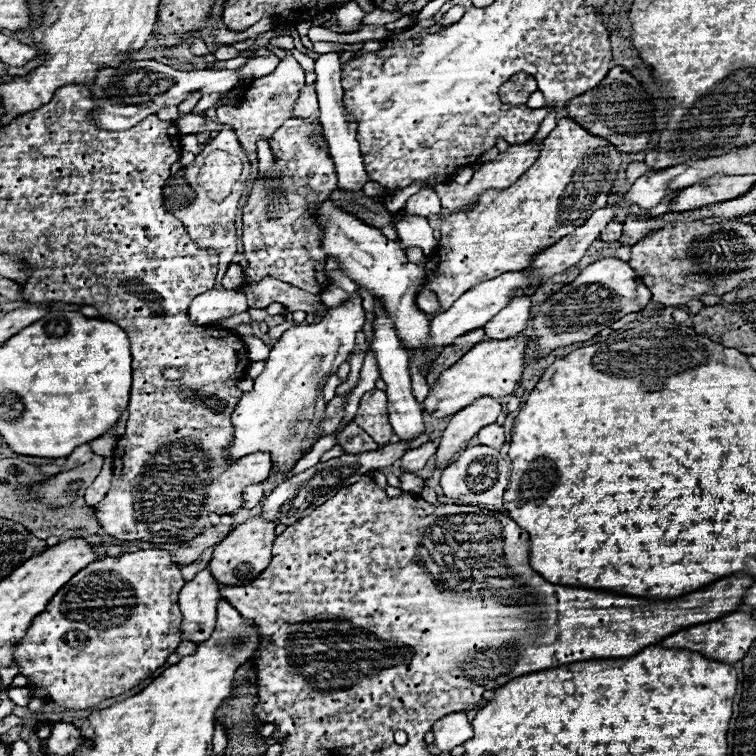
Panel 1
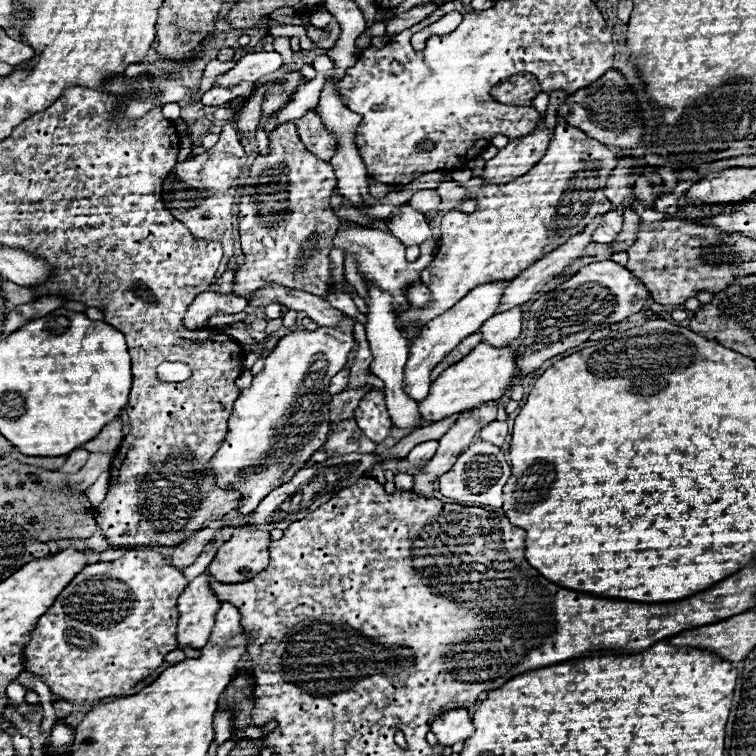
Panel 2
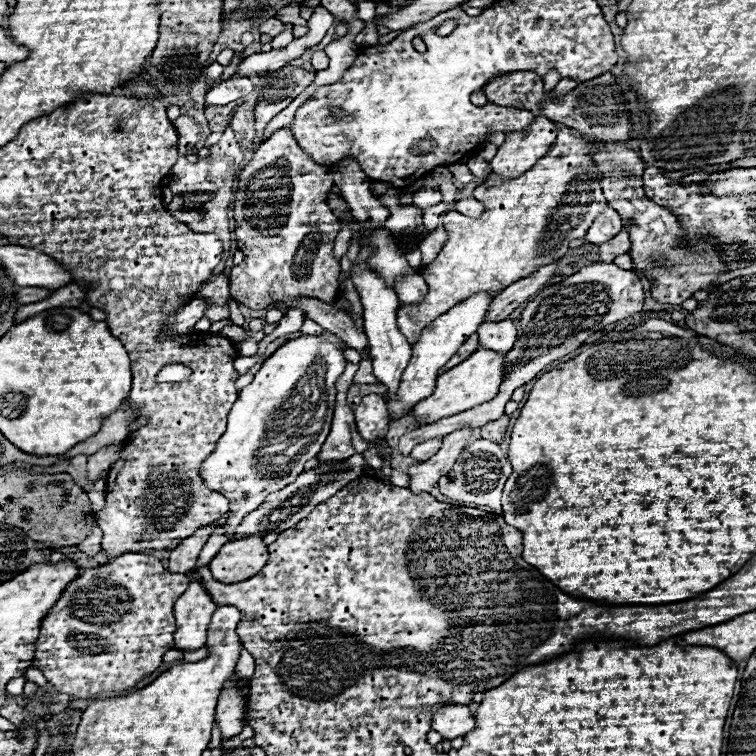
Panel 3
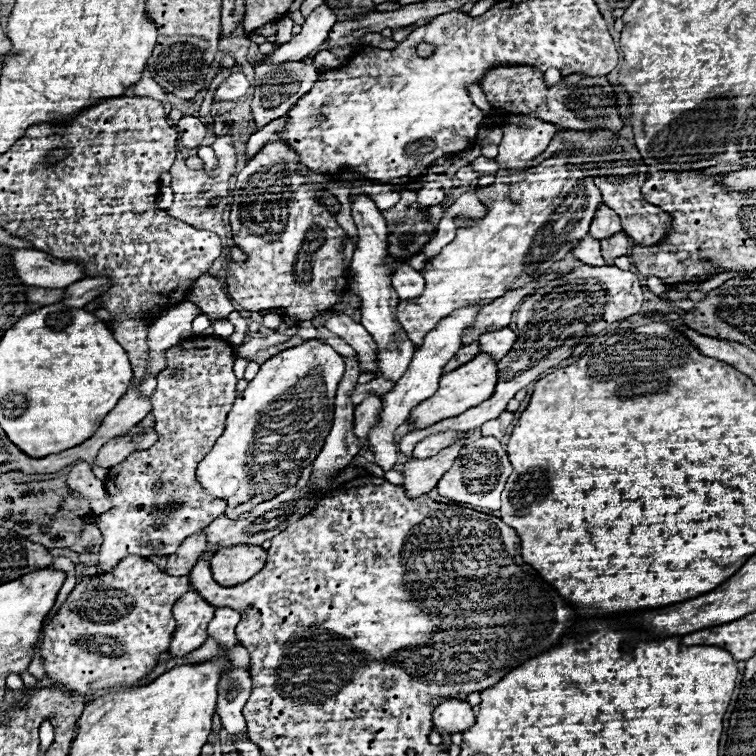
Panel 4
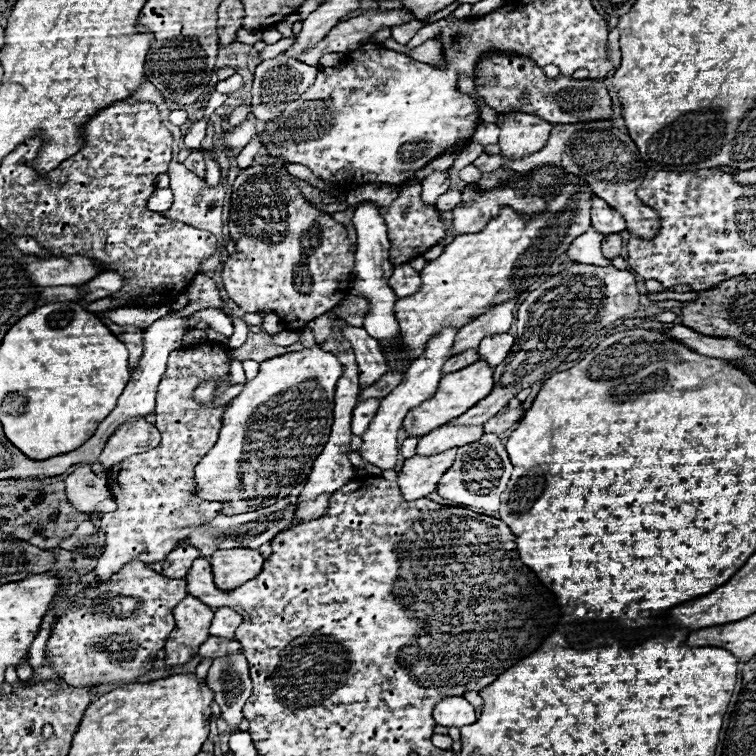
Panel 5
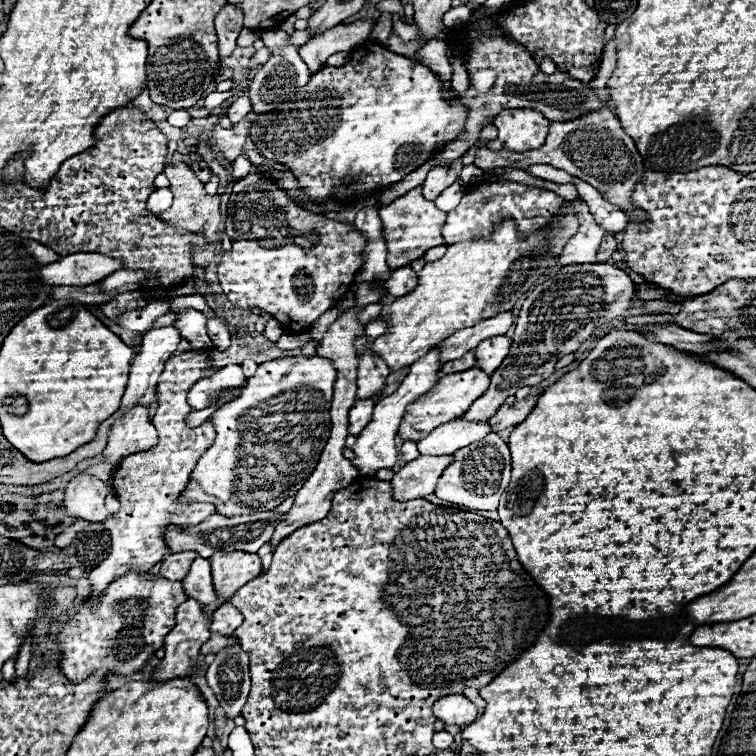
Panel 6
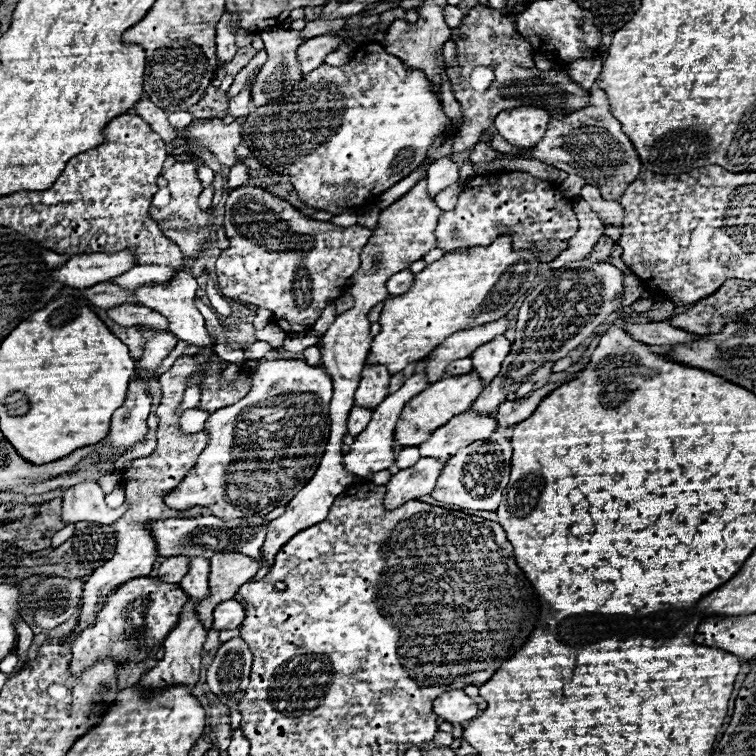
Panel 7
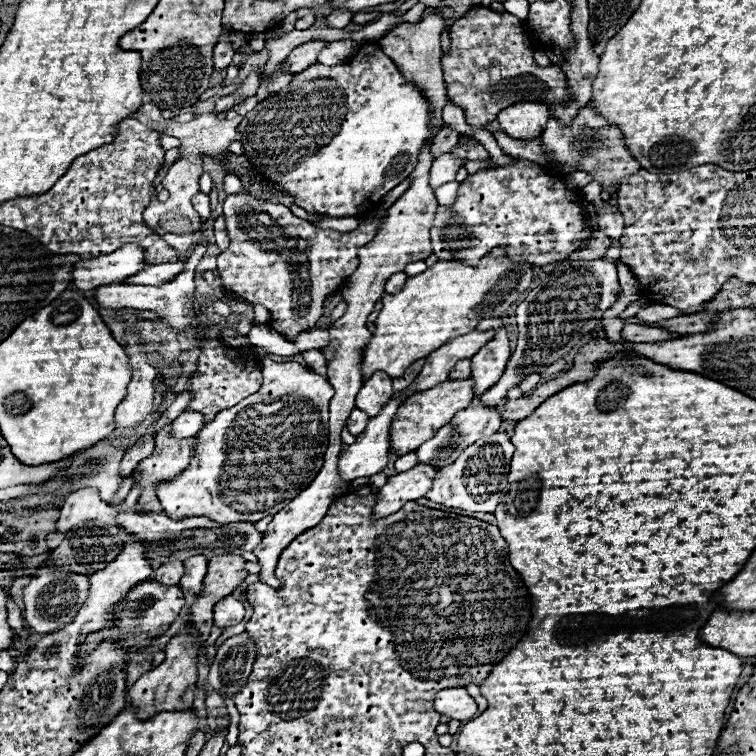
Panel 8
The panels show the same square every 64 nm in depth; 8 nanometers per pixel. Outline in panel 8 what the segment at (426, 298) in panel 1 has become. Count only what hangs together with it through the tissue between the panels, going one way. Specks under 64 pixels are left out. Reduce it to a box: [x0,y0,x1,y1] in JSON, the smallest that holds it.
[384,272,408,294]

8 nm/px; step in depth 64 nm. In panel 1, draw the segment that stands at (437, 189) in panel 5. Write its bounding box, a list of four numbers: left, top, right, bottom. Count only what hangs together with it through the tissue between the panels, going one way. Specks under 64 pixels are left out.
[404,188,442,216]

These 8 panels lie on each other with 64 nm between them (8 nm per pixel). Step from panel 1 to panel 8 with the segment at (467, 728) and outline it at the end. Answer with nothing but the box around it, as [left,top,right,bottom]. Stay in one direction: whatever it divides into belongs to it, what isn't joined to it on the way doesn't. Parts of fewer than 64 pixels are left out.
[434,686,478,720]

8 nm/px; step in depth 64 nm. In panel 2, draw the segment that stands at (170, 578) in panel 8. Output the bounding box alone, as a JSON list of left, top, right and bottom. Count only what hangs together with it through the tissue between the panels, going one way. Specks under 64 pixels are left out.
[170,520,228,570]

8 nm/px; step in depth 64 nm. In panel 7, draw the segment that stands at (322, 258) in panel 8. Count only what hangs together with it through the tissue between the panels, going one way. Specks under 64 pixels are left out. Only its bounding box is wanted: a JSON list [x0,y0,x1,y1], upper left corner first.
[216,184,372,332]

